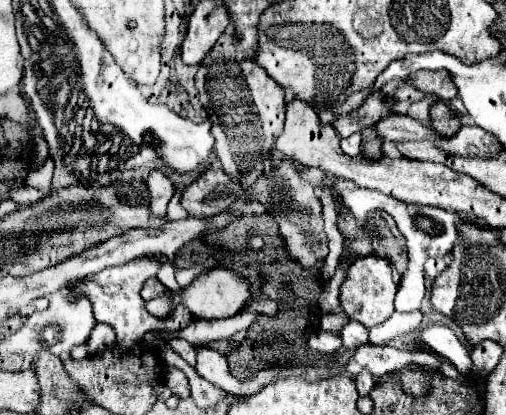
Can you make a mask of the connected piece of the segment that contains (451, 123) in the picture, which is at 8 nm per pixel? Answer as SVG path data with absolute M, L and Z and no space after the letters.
M435 102L431 106L431 128L443 136L443 138L449 138L449 136L455 136L461 128L461 118L443 102Z

